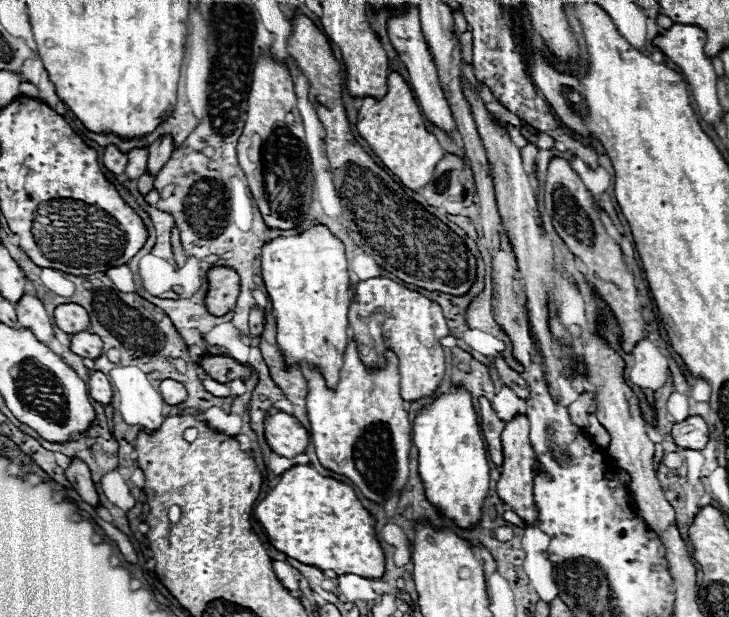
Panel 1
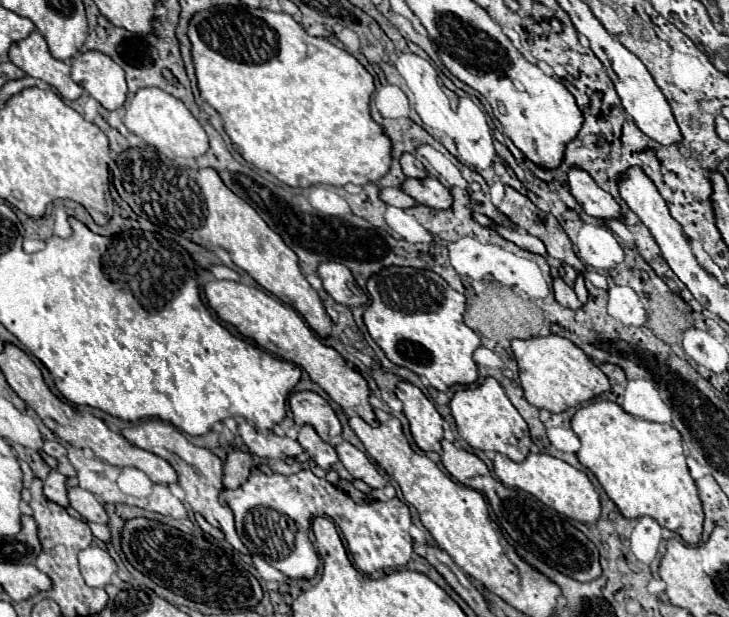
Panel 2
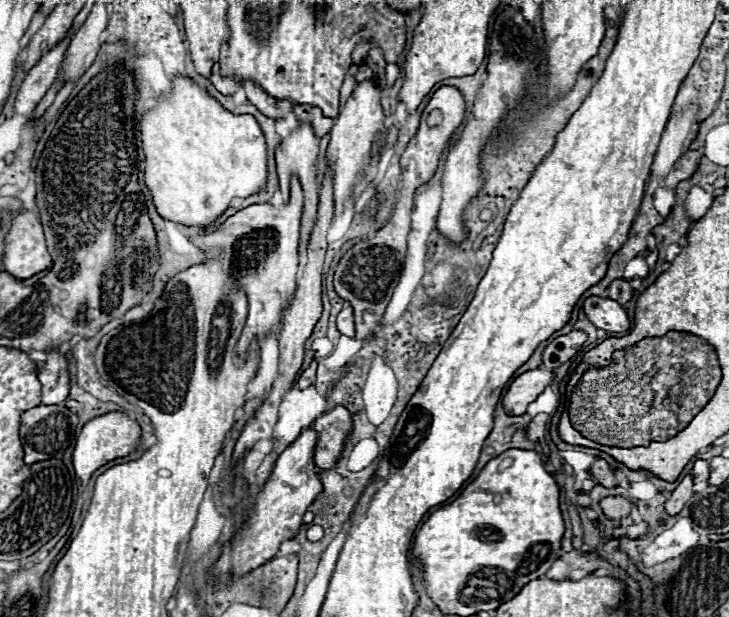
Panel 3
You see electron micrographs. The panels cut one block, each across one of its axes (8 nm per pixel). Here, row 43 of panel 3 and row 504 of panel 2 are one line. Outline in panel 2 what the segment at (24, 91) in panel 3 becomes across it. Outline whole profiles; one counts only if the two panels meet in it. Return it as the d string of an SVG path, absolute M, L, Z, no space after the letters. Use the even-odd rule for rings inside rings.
M52 470L48 474L48 478L44 480L44 494L46 498L50 498L52 502L68 508L70 502L68 502L68 488L66 488L66 476Z

